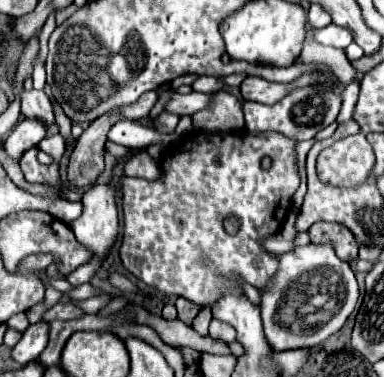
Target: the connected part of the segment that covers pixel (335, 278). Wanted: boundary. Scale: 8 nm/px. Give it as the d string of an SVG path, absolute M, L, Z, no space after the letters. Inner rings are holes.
M307 244L303 248L279 254L277 260L279 266L273 274L273 280L269 280L261 290L261 318L265 338L275 352L313 348L341 330L353 312L359 298L355 274L349 262L337 258L331 246ZM319 300L325 300L321 308L315 306Z

